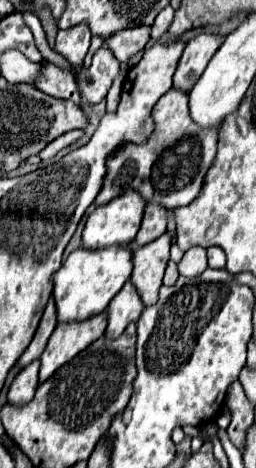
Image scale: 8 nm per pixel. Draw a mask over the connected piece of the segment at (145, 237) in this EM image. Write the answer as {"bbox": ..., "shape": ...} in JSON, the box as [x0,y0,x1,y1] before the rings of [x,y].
{"bbox":[134,204,168,246],"shape":[[[146,204],[142,226],[140,226],[140,232],[134,240],[134,244],[146,246],[146,244],[154,242],[156,238],[160,238],[166,232],[166,218],[168,218],[168,214],[160,204]]]}

